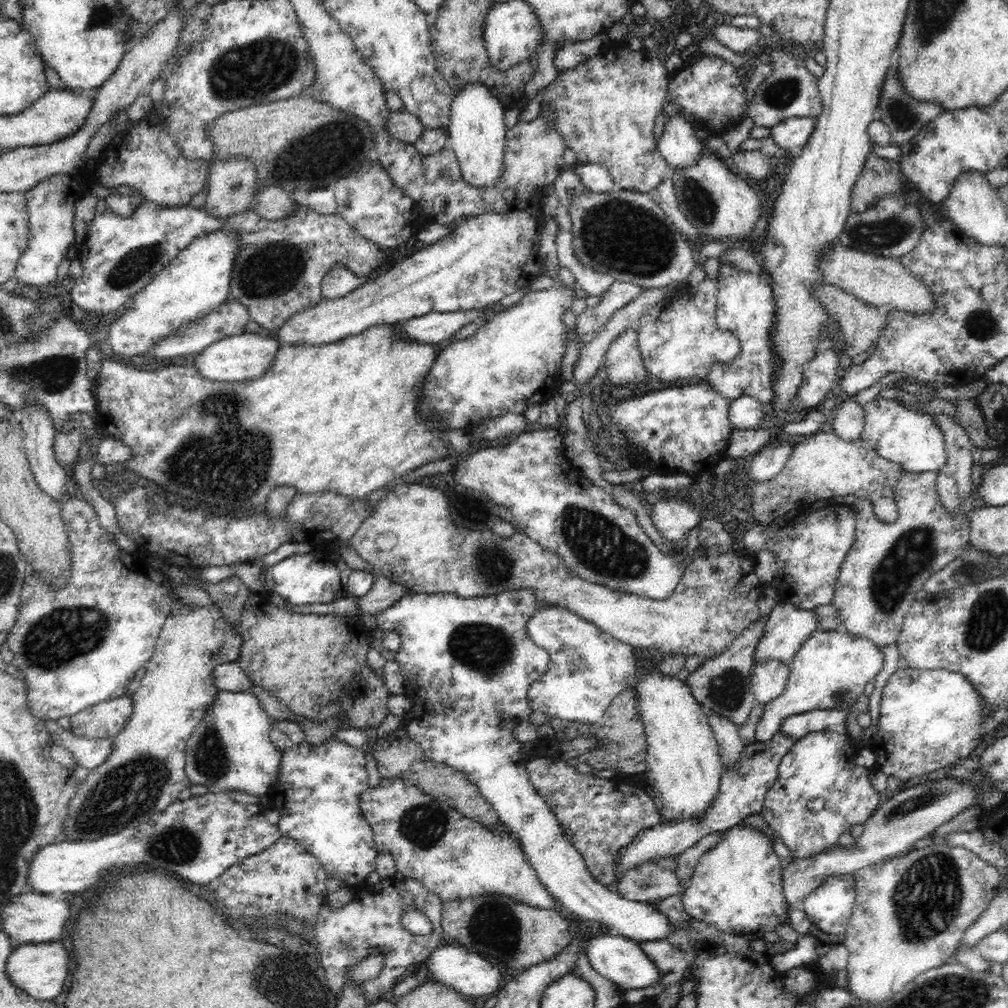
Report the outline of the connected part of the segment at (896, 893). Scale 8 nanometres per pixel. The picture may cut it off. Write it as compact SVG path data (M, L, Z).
M933 839L930 844L920 849L912 849L906 852L899 852L888 860L869 864L860 870L857 870L855 875L856 885L856 900L852 916L850 916L849 925L844 936L840 940L844 946L850 951L846 971L848 971L848 986L846 991L858 996L858 999L866 1001L866 1003L881 1003L890 1000L897 992L902 992L902 989L912 982L918 975L921 975L926 970L936 968L944 963L950 962L952 956L957 950L962 935L965 930L986 910L989 902L998 895L1001 887L1001 872L994 865L988 864L982 860L976 853L970 849L962 847L949 847L946 843Z

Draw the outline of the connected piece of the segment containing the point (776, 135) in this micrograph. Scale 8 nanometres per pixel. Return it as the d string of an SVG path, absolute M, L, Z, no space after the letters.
M790 117L771 127L770 137L788 153L796 154L806 146L814 132L816 117Z

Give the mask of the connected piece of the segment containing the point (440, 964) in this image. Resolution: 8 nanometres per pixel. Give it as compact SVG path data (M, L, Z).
M456 942L440 944L424 961L429 972L428 976L450 985L454 991L467 997L496 994L502 982L500 966L494 966L490 960L480 954L460 948Z

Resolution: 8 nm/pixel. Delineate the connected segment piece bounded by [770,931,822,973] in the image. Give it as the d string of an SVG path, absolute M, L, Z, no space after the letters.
M814 931L810 934L801 935L791 949L770 956L771 965L781 973L797 966L808 966L816 963L819 956L816 946L822 938Z

